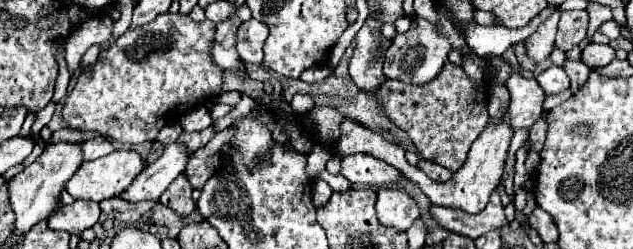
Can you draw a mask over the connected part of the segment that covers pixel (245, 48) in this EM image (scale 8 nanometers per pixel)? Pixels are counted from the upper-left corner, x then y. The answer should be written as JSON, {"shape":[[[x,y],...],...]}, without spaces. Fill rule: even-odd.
{"shape":[[[249,19],[237,29],[237,53],[245,63],[261,65],[263,45],[269,35],[269,27],[257,19]]]}

